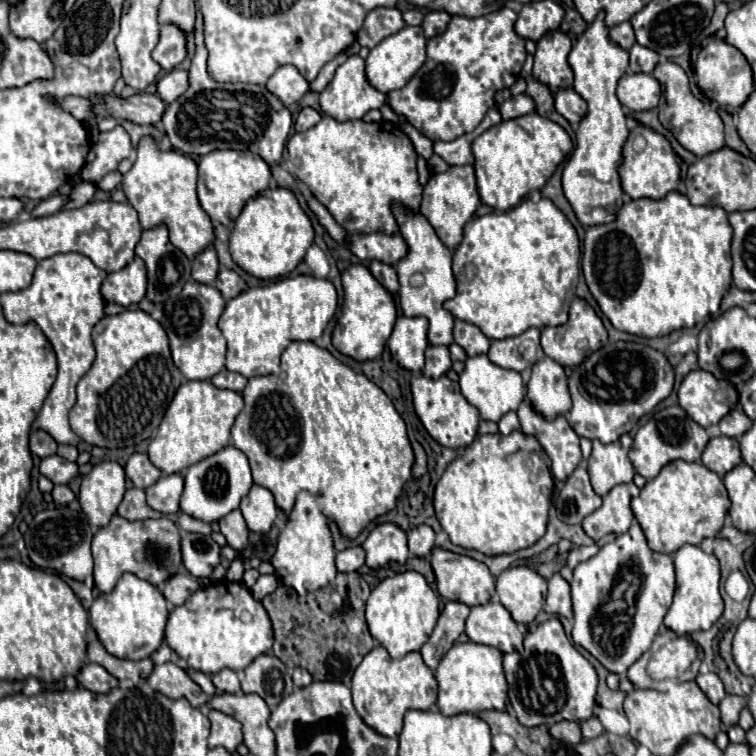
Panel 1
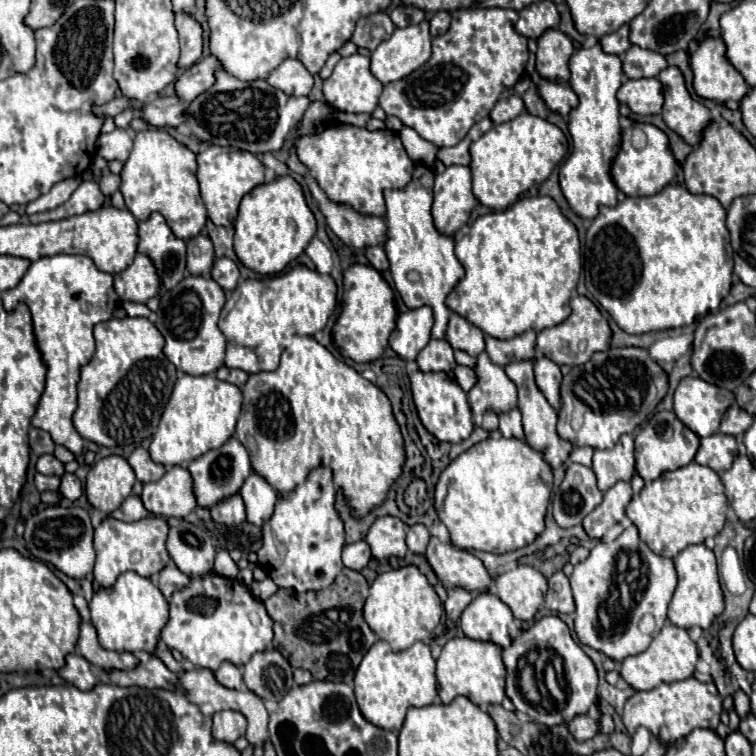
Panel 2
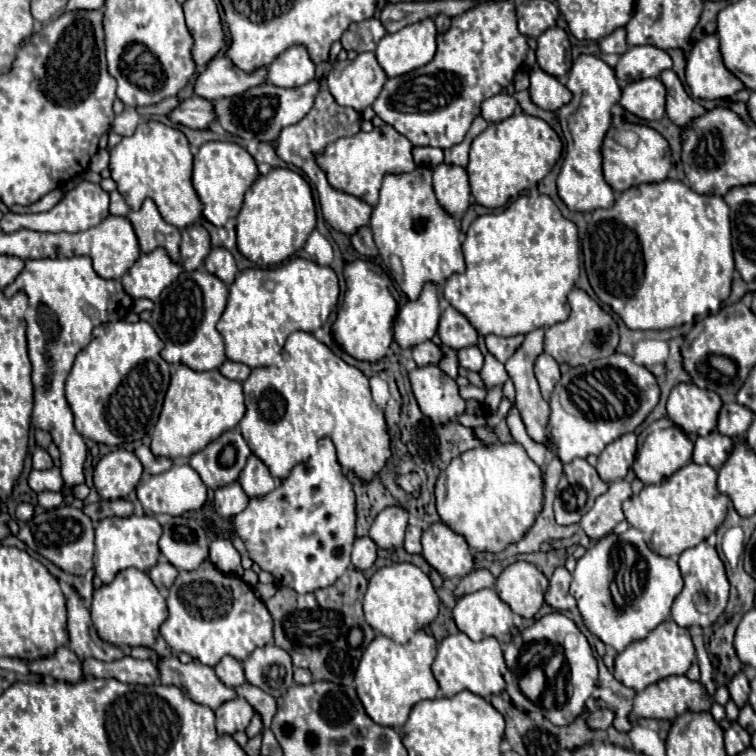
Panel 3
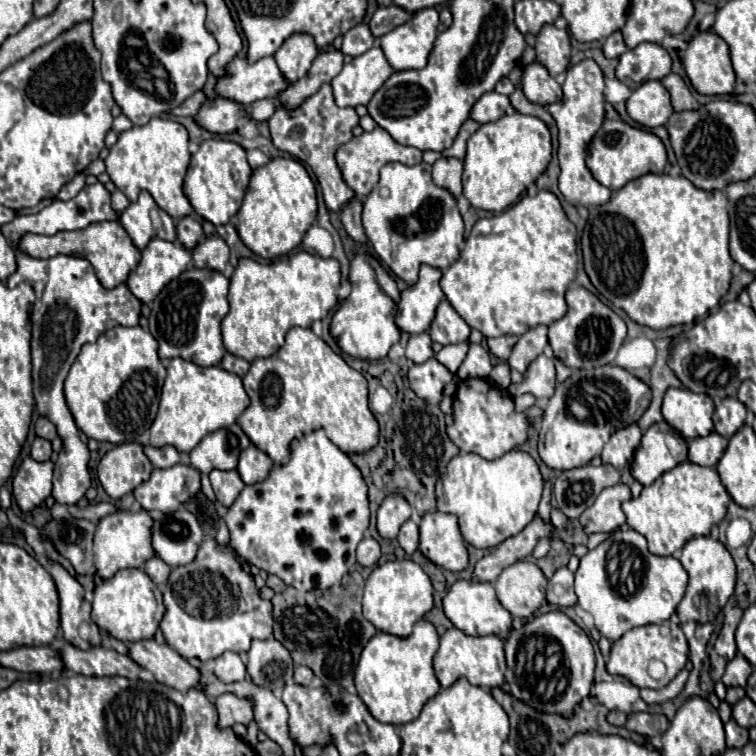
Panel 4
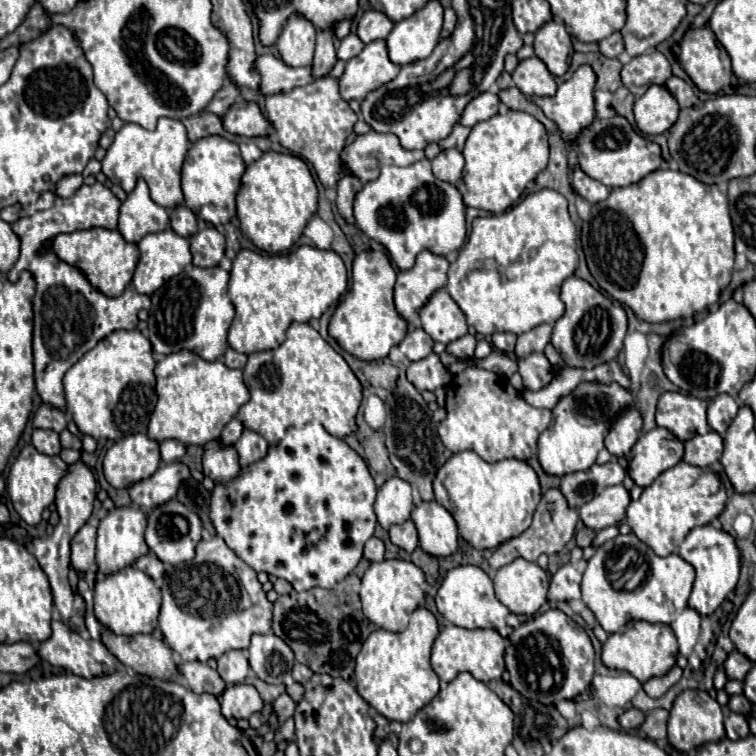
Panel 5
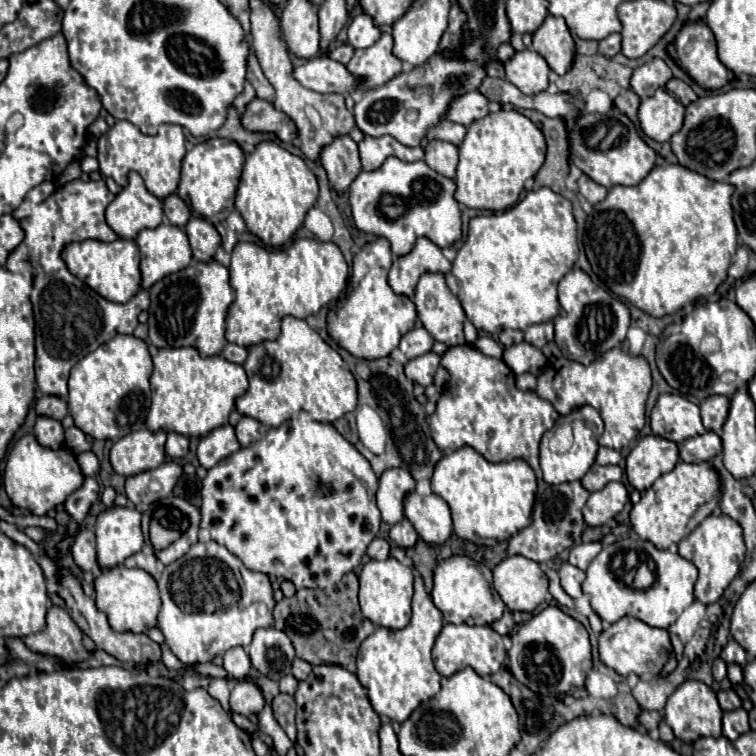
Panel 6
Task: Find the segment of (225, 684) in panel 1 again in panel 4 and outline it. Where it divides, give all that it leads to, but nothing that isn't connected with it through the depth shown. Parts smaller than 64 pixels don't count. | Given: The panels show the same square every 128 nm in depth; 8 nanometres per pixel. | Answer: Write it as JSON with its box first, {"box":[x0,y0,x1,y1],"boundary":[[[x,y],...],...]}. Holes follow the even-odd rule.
{"box":[214,652,246,682],"boundary":[[[224,652],[214,660],[214,674],[222,682],[242,682],[246,678],[246,664],[240,654]]]}

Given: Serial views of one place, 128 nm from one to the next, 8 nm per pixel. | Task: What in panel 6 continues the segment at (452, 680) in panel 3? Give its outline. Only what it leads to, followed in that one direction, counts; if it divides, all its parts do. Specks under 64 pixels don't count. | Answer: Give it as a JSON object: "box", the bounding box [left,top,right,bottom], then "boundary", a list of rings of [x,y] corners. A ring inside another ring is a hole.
{"box":[432,624,506,676],"boundary":[[[444,624],[436,644],[432,648],[434,666],[442,676],[452,676],[454,672],[472,666],[480,676],[490,676],[504,666],[506,648],[502,644],[502,636],[488,624],[484,626],[468,626],[468,624]]]}

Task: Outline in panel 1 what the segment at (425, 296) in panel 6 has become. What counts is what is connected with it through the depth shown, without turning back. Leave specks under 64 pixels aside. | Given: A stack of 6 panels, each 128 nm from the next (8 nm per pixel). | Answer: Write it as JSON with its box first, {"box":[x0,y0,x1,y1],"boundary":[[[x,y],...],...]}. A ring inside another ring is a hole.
{"box":[454,320,490,356],"boundary":[[[454,320],[454,342],[460,344],[468,356],[478,356],[488,352],[490,340],[476,328],[464,320]]]}

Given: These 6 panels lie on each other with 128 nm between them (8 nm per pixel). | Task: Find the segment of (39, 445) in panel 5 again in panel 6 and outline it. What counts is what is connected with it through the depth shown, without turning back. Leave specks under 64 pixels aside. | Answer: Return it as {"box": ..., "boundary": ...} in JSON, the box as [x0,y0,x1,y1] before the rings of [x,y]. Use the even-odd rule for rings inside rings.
{"box":[34,416,64,448],"boundary":[[[38,416],[34,426],[34,436],[44,444],[46,448],[60,448],[64,444],[64,428],[58,420],[48,416]]]}

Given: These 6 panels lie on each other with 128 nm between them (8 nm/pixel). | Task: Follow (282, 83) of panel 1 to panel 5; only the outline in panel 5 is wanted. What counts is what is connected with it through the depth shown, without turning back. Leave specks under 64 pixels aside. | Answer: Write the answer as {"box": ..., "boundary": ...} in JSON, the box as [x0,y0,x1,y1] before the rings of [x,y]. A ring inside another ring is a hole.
{"box":[276,14,314,66],"boundary":[[[292,14],[284,24],[276,46],[288,66],[310,66],[314,58],[314,42],[314,24],[298,14]]]}

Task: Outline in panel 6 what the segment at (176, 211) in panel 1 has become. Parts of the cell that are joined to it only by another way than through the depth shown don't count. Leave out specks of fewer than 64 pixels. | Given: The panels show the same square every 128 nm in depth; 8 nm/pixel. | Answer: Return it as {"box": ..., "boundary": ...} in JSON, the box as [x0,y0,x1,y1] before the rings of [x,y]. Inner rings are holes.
{"box":[98,120,186,198],"boundary":[[[122,120],[116,122],[106,134],[98,138],[98,162],[100,162],[100,172],[104,176],[114,178],[118,186],[126,184],[128,172],[136,170],[142,178],[146,188],[156,196],[164,198],[176,192],[178,180],[180,180],[180,162],[186,154],[186,136],[180,126],[166,124],[156,136],[146,136],[142,134],[134,124]]]}

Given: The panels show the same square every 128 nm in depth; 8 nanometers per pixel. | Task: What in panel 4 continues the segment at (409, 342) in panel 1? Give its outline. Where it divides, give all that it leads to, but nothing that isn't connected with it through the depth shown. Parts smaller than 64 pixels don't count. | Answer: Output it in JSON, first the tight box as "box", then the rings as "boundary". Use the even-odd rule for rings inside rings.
{"box":[396,264,444,334],"boundary":[[[422,264],[418,282],[406,286],[400,292],[400,302],[396,308],[396,324],[402,332],[416,334],[428,330],[436,306],[444,298],[444,292],[440,288],[440,278],[442,270]]]}

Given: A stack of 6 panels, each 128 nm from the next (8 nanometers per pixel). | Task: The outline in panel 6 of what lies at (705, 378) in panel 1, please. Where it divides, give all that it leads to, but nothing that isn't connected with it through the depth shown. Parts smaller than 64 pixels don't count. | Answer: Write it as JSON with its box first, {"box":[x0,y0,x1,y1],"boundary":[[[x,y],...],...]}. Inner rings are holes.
{"box":[650,394,706,442],"boundary":[[[662,394],[650,414],[652,434],[670,442],[682,442],[706,432],[700,420],[700,408],[678,394]]]}

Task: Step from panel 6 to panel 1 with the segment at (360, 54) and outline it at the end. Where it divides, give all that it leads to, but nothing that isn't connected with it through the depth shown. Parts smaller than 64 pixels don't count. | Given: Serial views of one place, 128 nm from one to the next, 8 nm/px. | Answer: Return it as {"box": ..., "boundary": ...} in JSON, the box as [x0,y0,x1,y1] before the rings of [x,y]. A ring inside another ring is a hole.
{"box":[320,56,386,122],"boundary":[[[350,56],[342,66],[336,68],[332,82],[320,92],[320,106],[322,112],[344,122],[344,120],[360,120],[366,112],[382,108],[386,104],[386,94],[376,90],[366,78],[366,64],[360,56]]]}

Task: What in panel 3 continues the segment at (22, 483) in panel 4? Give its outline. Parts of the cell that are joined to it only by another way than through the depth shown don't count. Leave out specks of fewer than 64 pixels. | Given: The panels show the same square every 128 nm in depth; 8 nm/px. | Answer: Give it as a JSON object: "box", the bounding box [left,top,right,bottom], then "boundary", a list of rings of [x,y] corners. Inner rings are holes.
{"box":[28,468,62,492],"boundary":[[[50,468],[50,470],[32,470],[28,476],[28,486],[36,492],[44,492],[44,490],[52,490],[52,492],[60,492],[62,488],[62,476],[58,468]]]}

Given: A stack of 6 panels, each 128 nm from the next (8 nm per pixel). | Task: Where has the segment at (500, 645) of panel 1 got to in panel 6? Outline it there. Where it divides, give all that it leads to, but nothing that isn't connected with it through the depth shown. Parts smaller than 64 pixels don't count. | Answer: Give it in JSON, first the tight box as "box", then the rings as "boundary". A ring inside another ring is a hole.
{"box":[432,556,506,626],"boundary":[[[450,556],[436,564],[432,600],[442,610],[446,622],[476,626],[476,624],[492,624],[494,620],[498,620],[502,616],[506,606],[494,594],[490,580],[488,580],[490,570],[488,570],[488,574],[486,574],[486,570],[488,568],[482,568],[482,572],[480,572],[480,568],[466,556]]]}

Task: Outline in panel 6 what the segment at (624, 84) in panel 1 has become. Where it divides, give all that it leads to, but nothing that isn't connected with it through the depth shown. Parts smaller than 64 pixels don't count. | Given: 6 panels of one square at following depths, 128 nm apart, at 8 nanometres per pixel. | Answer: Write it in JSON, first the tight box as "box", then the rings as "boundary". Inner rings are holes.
{"box":[640,88,686,142],"boundary":[[[660,88],[654,96],[640,104],[640,128],[648,138],[656,142],[668,142],[676,132],[680,132],[684,124],[684,110],[686,108],[680,104],[680,100]]]}

